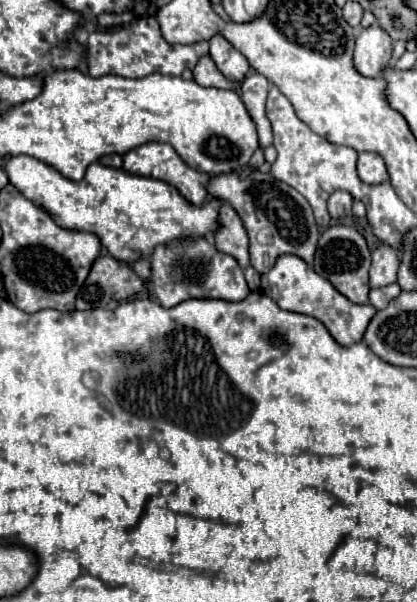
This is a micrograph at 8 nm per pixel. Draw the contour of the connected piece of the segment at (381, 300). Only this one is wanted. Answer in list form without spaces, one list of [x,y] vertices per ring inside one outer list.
[[[389,284],[389,286],[383,286],[383,288],[375,288],[375,290],[369,292],[369,302],[377,310],[383,310],[393,298],[397,298],[397,294],[401,294],[399,284]]]

